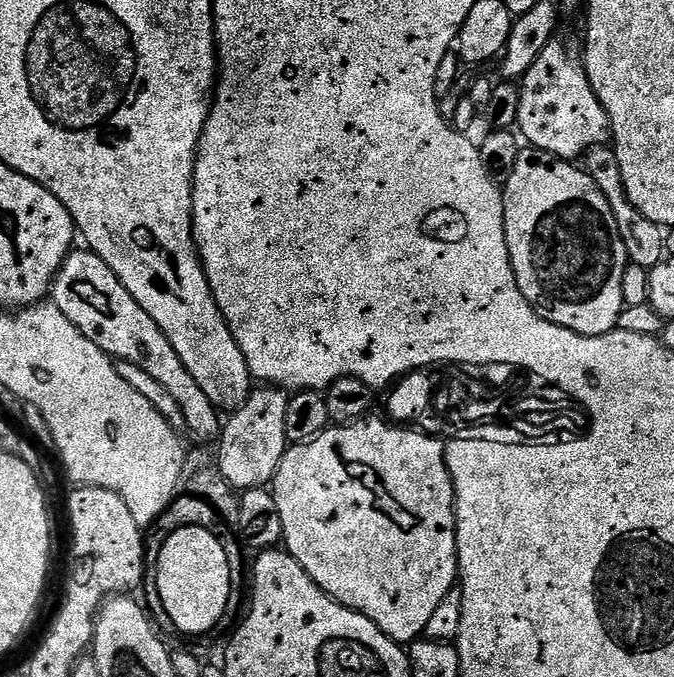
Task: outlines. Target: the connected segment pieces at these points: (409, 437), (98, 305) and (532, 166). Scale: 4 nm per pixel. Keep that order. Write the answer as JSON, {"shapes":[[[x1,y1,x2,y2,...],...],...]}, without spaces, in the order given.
{"shapes":[[[369,414,362,418,354,418,350,422,331,422,327,428,322,429,322,431,316,433,315,436,293,439,291,443,289,443,286,454,282,458,282,462,276,467,276,471,272,473,270,483,274,490,274,498,278,498,278,510,282,514,282,526,280,527,280,531,282,533,282,543,284,547,292,551,296,561,299,562,333,598,350,605,352,608,356,608,359,612,367,614,385,634,391,636,394,640,407,642,412,640,415,636,425,635,425,633,431,629,434,614,438,614,438,606,442,606,442,598,457,583,458,577,462,572,462,561,460,559,460,483,458,482,456,467,452,464,452,450,444,447,437,435,432,432,431,427,421,426,411,422,401,422,399,419,393,418,388,414]],[[91,250,83,251,69,252,56,275,50,293,56,308,62,310,62,314,66,314,66,318,70,318,70,322,74,322,74,326,78,326,78,330,82,330,82,334,86,334,86,338,90,338,90,342,111,356,113,361,125,360,146,370,146,374,150,374,150,378,159,382,168,391,170,398,178,402,188,421,201,426,216,426,212,424,219,422,221,413,210,402,210,398,206,398,202,386,194,382,190,370,182,366,182,358,178,358,174,346,170,346,166,334,162,334,154,318,150,318,150,314,146,314,146,310,134,302,126,286,122,286,114,270,110,270,110,266,106,266,100,256]],[[521,147,514,174,502,185,504,229,518,290,542,318,583,336,617,331,616,323,626,307,622,298,622,274,629,266,627,248,618,230,610,202,583,167,546,150]]]}

